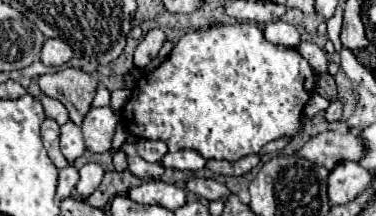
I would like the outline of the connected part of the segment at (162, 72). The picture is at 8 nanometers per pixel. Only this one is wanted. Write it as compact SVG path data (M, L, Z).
M241 22L241 24L233 24L233 26L213 26L207 30L197 30L197 32L189 32L185 34L171 50L171 54L163 60L163 64L159 68L155 68L153 72L141 76L133 88L133 94L129 98L129 102L123 106L121 110L121 124L125 124L125 130L135 136L135 138L147 138L147 140L163 140L169 146L169 152L179 152L179 150L195 150L199 152L205 160L215 158L215 160L229 160L235 162L243 156L249 154L257 154L267 142L277 140L281 136L297 136L297 132L301 130L301 116L303 116L303 108L311 98L311 92L315 90L315 72L311 70L311 66L307 66L307 62L303 62L303 56L293 50L293 48L285 48L285 46L275 46L271 42L265 40L261 28L253 22Z

